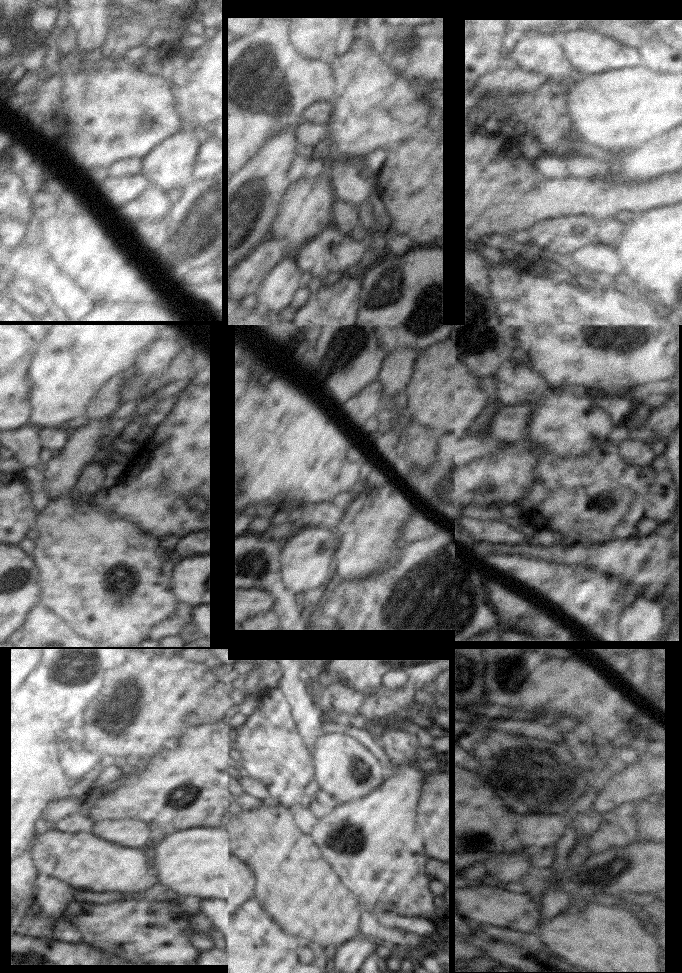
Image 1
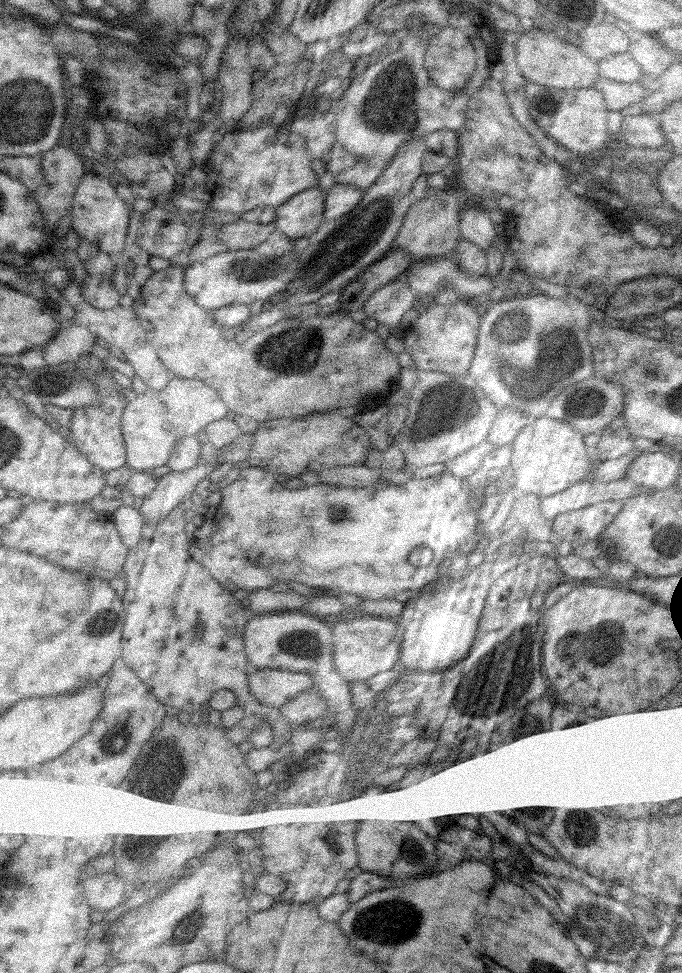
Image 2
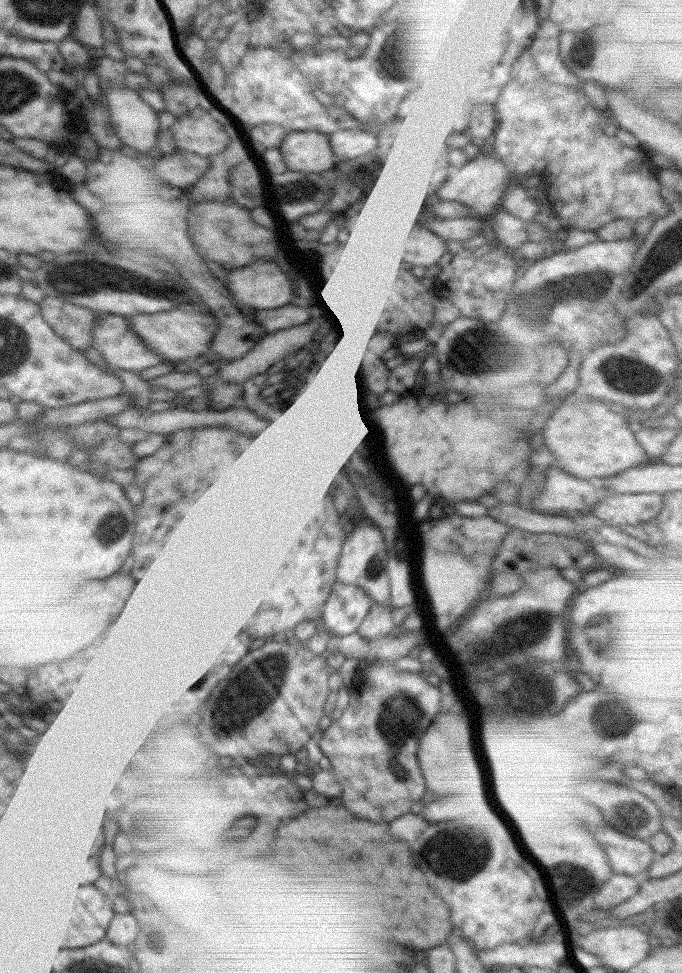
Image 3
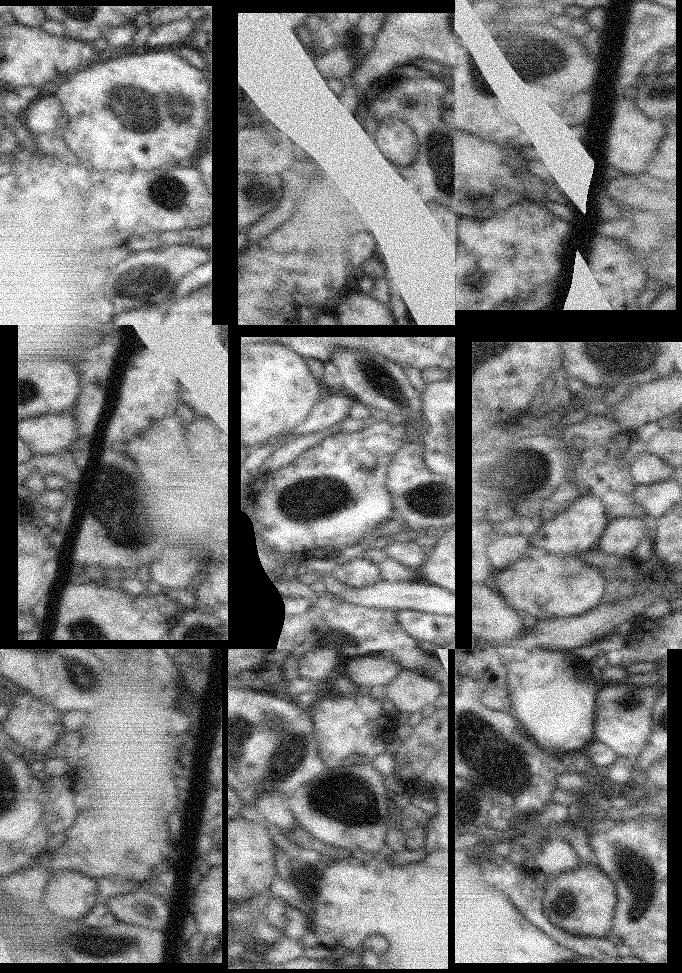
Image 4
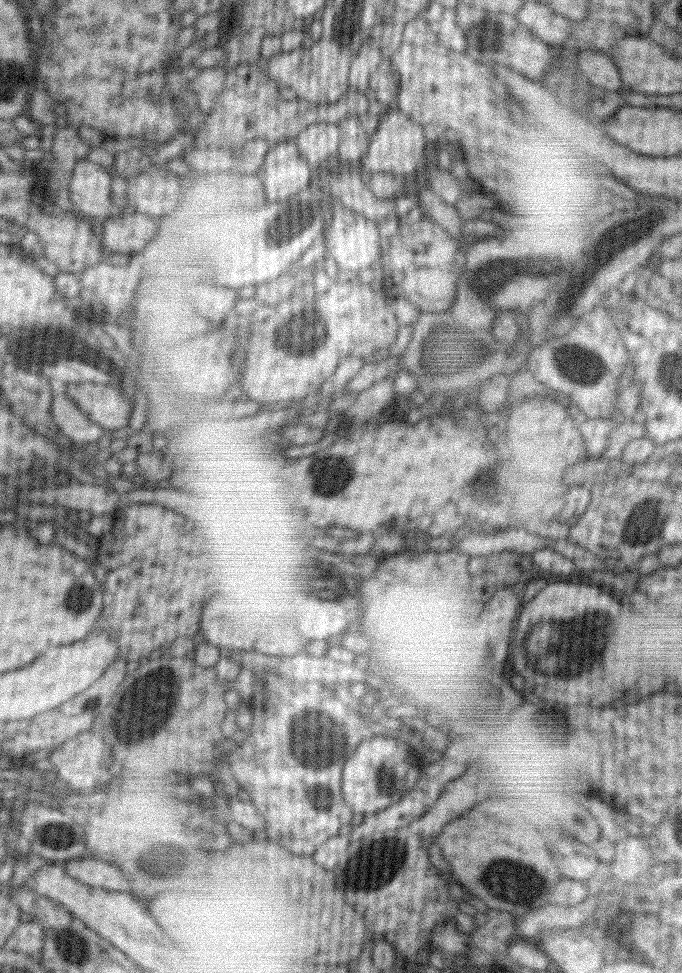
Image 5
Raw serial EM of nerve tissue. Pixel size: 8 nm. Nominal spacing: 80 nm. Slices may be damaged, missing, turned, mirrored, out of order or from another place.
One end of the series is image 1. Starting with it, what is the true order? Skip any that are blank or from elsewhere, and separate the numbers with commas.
1, 2, 4, 3, 5

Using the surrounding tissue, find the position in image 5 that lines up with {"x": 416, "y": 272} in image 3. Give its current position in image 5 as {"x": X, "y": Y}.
{"x": 366, "y": 278}

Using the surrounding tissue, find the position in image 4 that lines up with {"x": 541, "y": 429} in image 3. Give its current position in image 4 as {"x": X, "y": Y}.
{"x": 274, "y": 862}

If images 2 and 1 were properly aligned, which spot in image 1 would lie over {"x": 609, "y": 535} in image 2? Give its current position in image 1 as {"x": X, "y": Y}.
{"x": 532, "y": 496}

